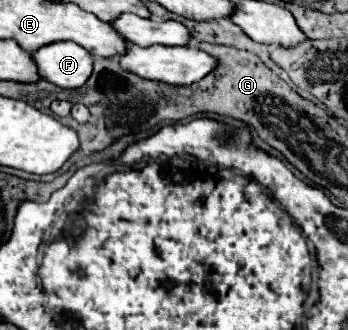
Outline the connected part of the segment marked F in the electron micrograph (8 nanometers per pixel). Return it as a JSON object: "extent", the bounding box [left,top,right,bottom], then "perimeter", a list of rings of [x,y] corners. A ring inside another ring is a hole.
{"extent":[31,42,91,88],"perimeter":[[[53,42],[31,54],[39,76],[61,88],[79,88],[91,76],[91,54],[73,42]]]}

